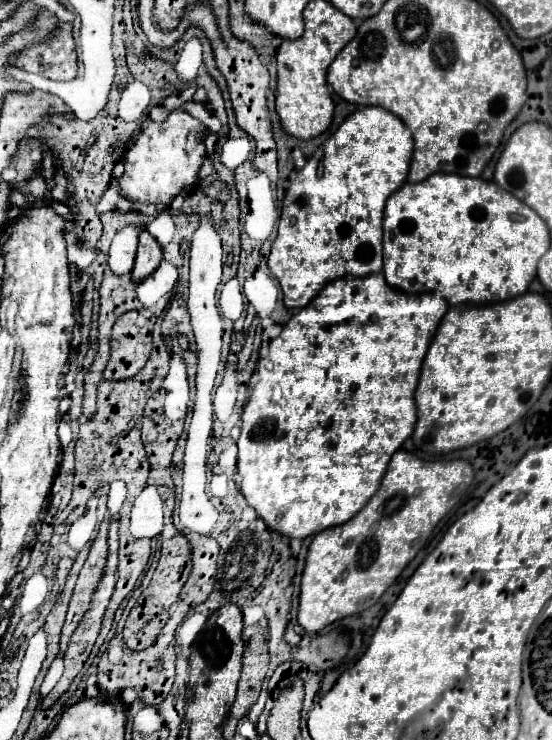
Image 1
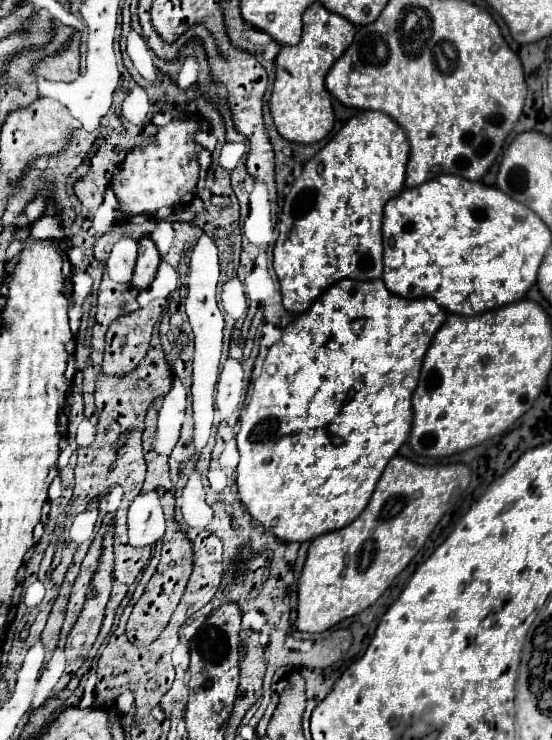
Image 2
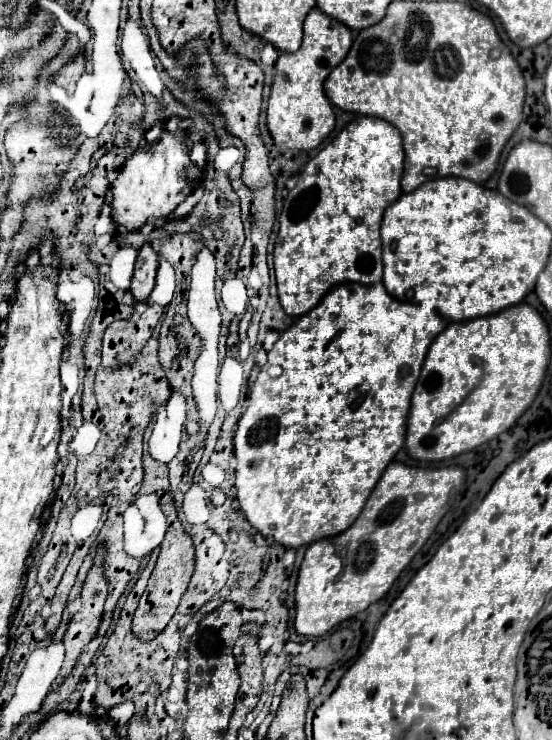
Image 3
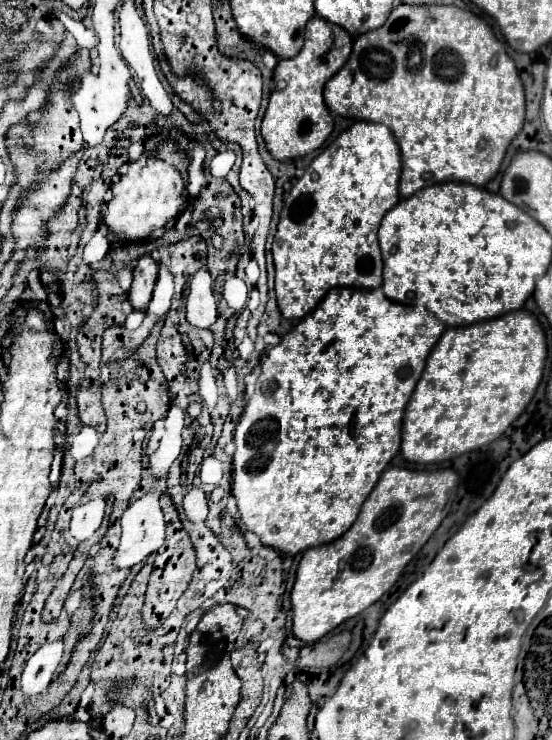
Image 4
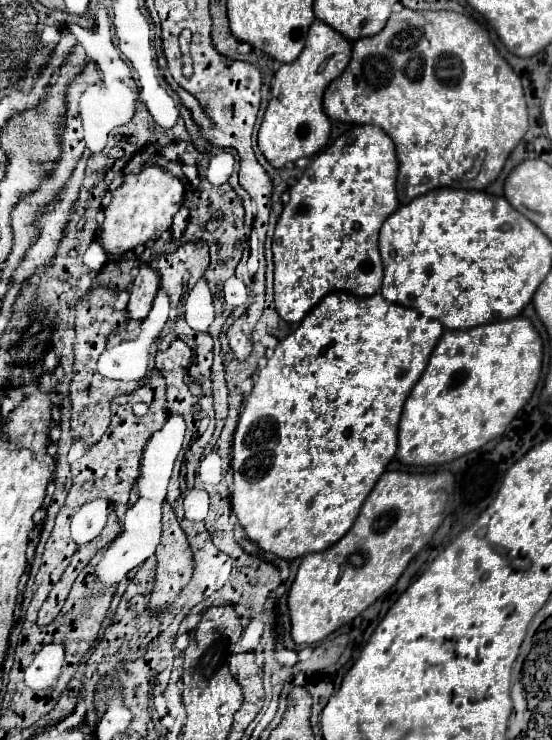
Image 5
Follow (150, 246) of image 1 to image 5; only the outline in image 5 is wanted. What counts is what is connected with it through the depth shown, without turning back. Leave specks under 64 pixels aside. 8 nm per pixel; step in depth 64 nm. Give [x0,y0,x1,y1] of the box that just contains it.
[128,264,160,320]

